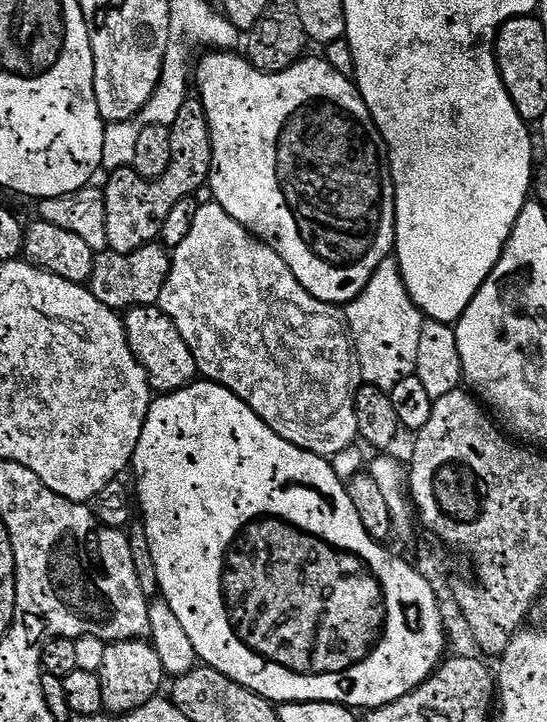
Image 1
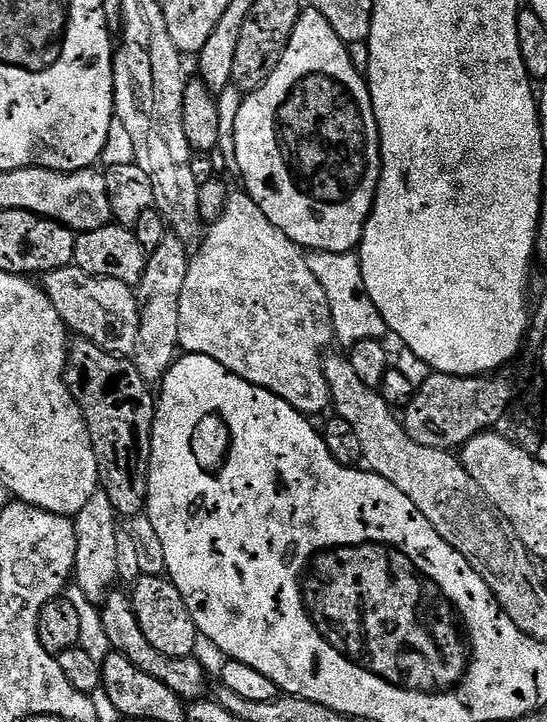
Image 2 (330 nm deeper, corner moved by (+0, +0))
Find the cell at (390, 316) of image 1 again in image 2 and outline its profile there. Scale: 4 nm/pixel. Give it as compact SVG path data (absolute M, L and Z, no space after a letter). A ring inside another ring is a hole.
M309 251L307 257L310 274L318 278L322 290L326 290L326 302L330 302L330 318L335 343L351 346L367 340L383 341L389 335L389 330L378 306L374 306L374 302L370 302L370 294L366 294L366 282L362 282L359 255L355 251L342 254Z

